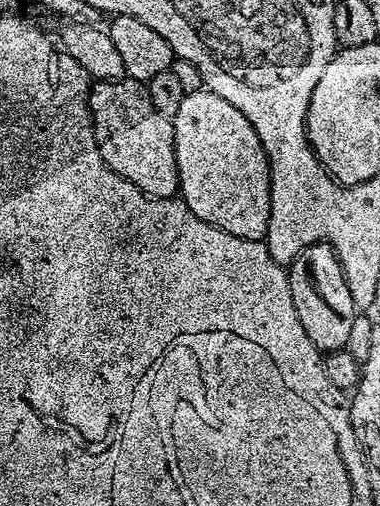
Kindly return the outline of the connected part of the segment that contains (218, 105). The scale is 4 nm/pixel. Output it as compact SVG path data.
M203 89L186 95L184 101L180 101L180 109L172 122L181 202L196 213L200 221L224 233L232 233L232 237L248 241L265 240L270 216L270 166L264 145L260 145L260 137L256 137L256 129L252 129L248 117L244 117L236 105L228 105L224 97L216 97L216 93Z

